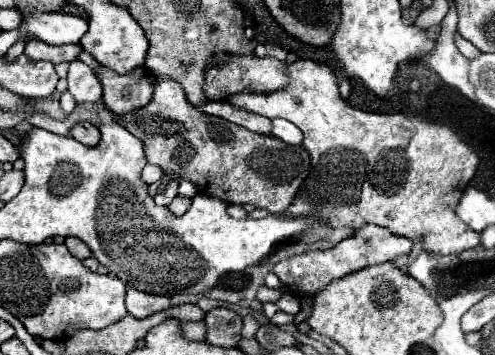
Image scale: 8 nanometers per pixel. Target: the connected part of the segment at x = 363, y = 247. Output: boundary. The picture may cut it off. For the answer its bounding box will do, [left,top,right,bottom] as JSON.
[274,225,412,295]

